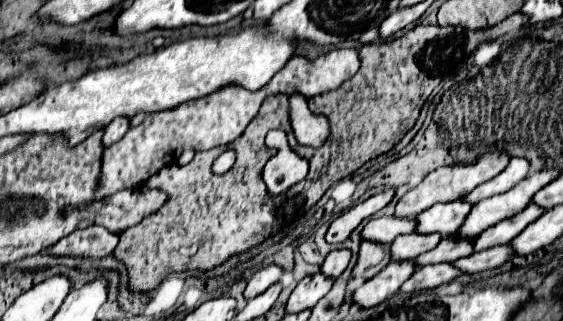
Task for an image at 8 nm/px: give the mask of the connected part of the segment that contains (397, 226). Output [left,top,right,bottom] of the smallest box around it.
[362,216,416,244]

